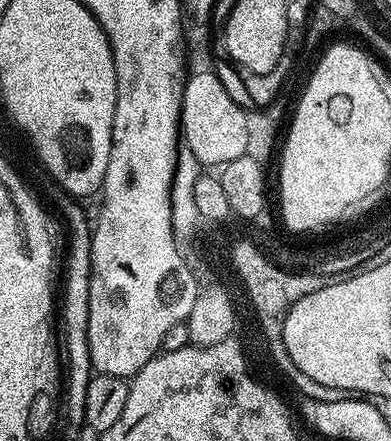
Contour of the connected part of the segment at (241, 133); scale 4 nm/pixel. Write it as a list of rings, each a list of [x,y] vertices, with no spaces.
[[[196,71],[193,75],[191,72],[185,78],[180,106],[180,129],[183,146],[188,147],[205,168],[219,169],[234,161],[234,157],[248,154],[248,111],[236,104],[227,85],[212,71]]]

